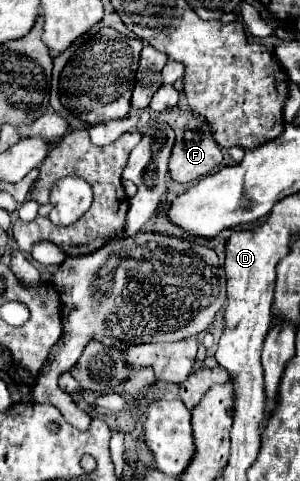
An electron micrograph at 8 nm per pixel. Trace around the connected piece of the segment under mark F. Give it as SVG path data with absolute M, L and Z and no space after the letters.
M171 108L165 110L157 116L157 120L167 122L173 130L175 130L175 146L169 158L169 174L175 182L179 184L189 184L193 180L199 180L207 174L211 174L221 162L223 162L223 154L219 150L219 146L213 140L211 134L211 126L207 122L203 122L199 116L195 116L191 110L181 110L181 108Z

